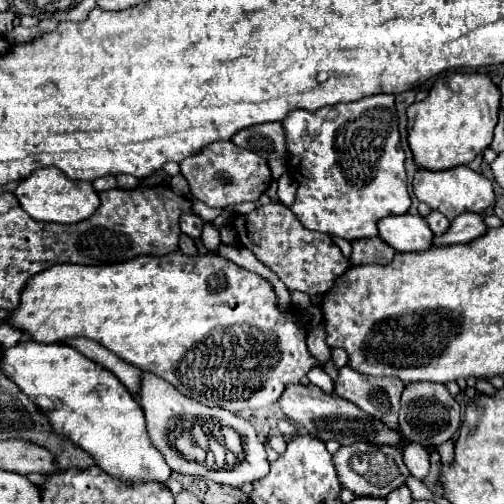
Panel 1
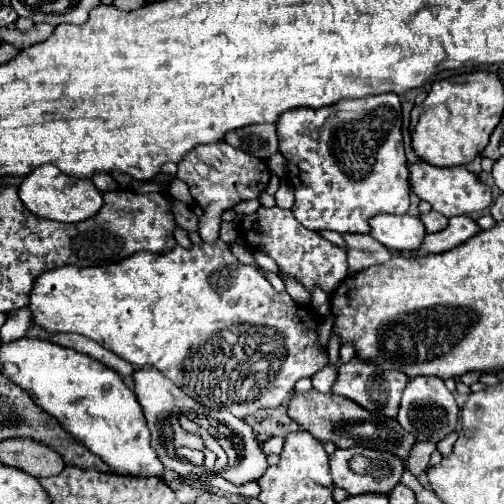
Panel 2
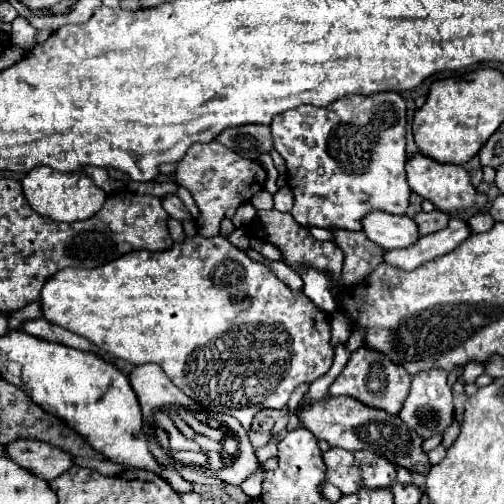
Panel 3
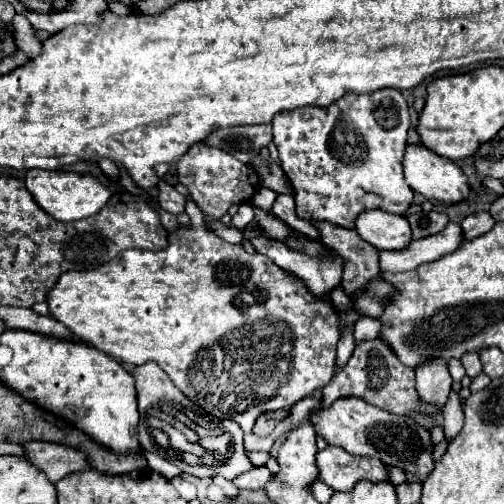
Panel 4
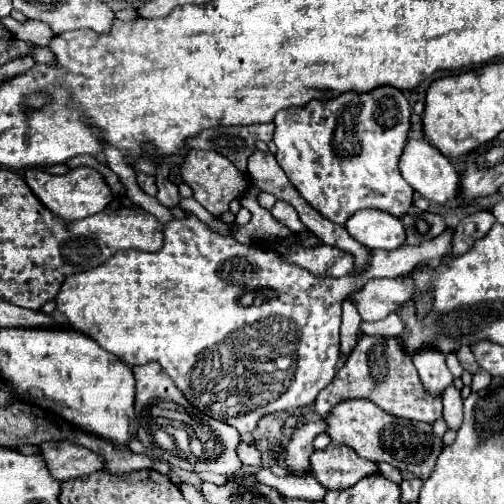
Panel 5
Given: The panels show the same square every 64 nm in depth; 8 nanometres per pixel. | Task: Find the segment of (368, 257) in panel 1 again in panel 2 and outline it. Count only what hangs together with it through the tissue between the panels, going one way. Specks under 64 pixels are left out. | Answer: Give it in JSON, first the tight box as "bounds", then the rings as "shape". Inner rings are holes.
{"bounds":[344,234,394,272],"shape":[[[348,234],[344,236],[348,246],[348,272],[360,272],[374,264],[388,262],[394,252],[382,246],[378,240],[374,240],[368,234]]]}

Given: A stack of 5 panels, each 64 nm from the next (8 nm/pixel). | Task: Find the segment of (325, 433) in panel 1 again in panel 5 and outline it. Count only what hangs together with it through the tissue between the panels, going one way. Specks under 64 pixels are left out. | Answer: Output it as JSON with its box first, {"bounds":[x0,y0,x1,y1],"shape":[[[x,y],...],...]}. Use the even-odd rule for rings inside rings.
{"bounds":[324,398,442,480],"shape":[[[354,398],[336,404],[324,418],[324,422],[326,434],[332,442],[350,446],[362,458],[374,462],[388,462],[402,472],[412,472],[420,480],[426,480],[432,474],[434,462],[442,452],[442,440],[432,434],[430,424],[386,414],[382,408],[364,398]]]}

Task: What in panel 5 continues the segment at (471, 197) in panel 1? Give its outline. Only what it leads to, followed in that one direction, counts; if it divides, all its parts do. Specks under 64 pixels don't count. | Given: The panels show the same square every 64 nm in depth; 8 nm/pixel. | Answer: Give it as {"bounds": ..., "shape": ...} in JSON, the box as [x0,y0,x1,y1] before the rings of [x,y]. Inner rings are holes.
{"bounds":[400,140,460,204],"shape":[[[408,140],[400,158],[400,172],[402,178],[430,202],[444,204],[448,200],[454,200],[460,194],[460,174],[450,164],[450,160],[444,158],[442,152],[438,152],[426,140]]]}

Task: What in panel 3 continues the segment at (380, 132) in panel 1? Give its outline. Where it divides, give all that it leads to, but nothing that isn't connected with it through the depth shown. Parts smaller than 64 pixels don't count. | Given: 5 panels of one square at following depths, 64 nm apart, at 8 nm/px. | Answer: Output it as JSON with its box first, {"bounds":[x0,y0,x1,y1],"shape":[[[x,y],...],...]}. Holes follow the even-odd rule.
{"bounds":[272,92,410,230],"shape":[[[398,92],[380,96],[352,96],[336,100],[330,108],[294,108],[272,120],[274,148],[286,160],[288,184],[294,192],[292,216],[302,226],[362,230],[362,218],[374,210],[388,214],[406,214],[410,186],[406,182],[406,104]]]}

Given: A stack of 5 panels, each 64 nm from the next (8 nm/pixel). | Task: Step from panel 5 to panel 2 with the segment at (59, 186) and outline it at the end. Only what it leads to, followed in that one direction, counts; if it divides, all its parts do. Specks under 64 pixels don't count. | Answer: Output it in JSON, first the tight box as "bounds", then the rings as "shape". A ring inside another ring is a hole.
{"bounds":[18,166,102,222],"shape":[[[40,166],[34,168],[20,184],[18,196],[22,204],[38,218],[58,220],[58,222],[82,222],[94,216],[102,208],[102,194],[92,184],[92,180],[76,180],[74,176],[66,176],[56,166]]]}

